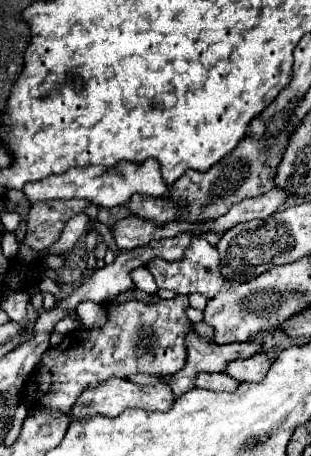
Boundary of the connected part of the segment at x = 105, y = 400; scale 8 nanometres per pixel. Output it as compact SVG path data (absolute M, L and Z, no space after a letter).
M105 380L105 384L99 384L97 388L85 392L85 396L81 396L81 400L77 400L77 404L73 406L71 412L75 412L77 420L91 416L91 414L103 414L103 416L119 416L125 408L139 408L139 410L147 410L147 412L169 412L171 406L175 402L175 396L171 392L171 388L163 382L155 384L155 386L137 386L129 380Z

